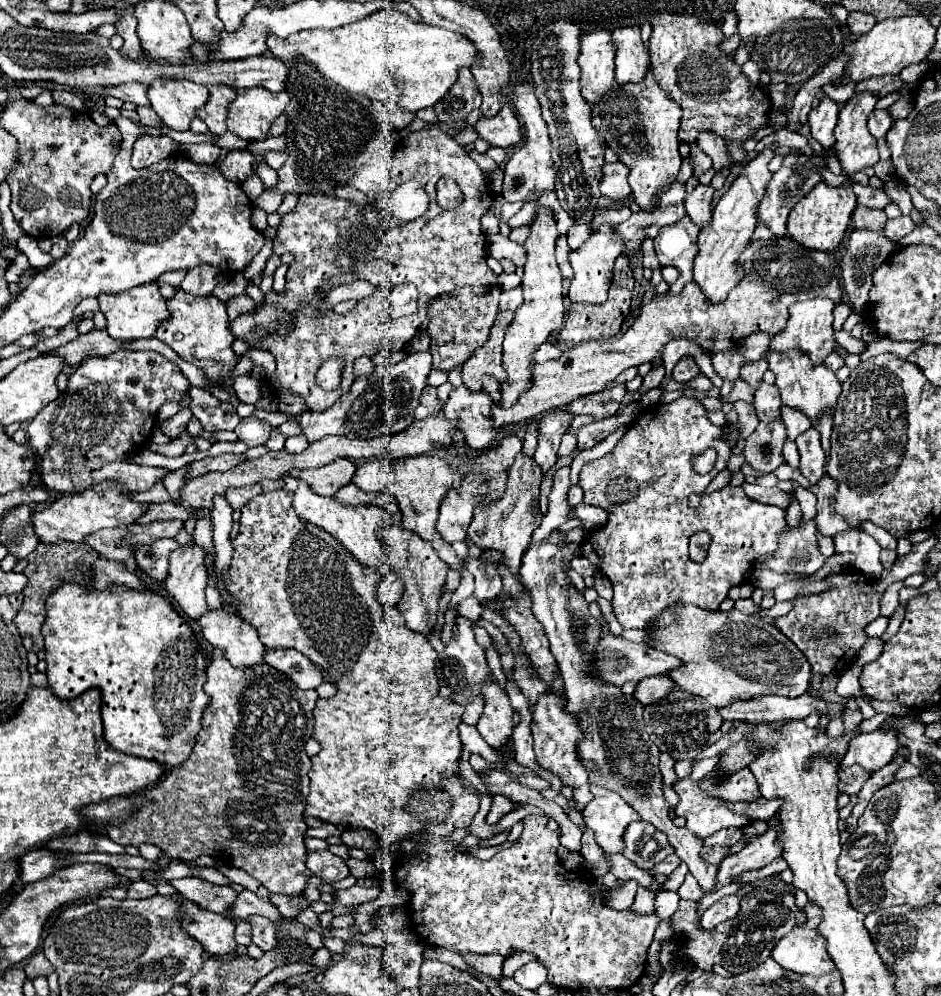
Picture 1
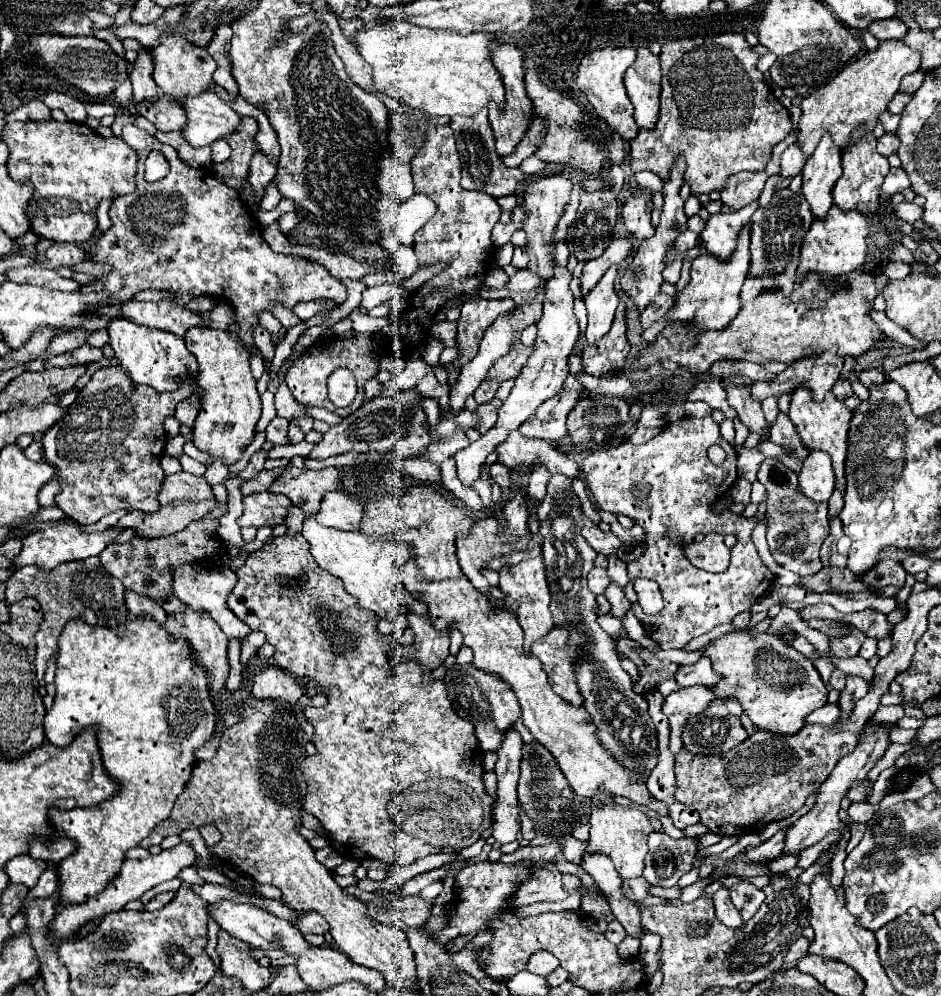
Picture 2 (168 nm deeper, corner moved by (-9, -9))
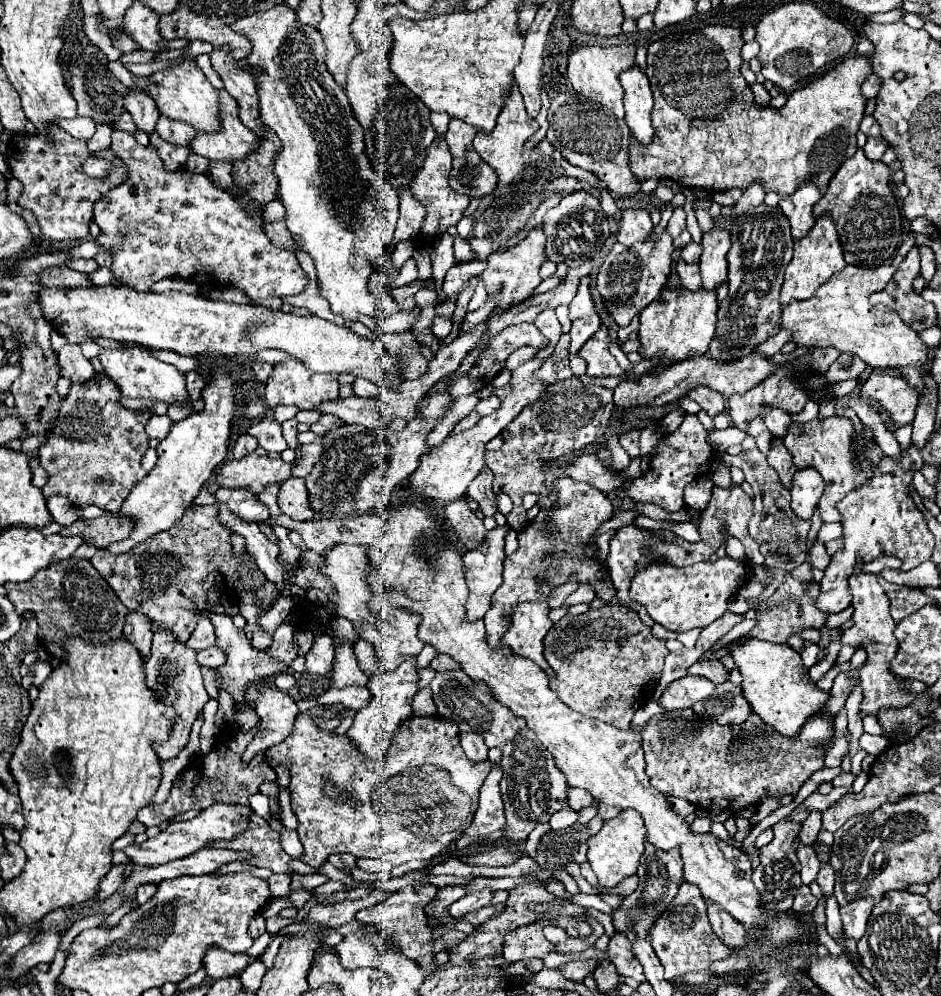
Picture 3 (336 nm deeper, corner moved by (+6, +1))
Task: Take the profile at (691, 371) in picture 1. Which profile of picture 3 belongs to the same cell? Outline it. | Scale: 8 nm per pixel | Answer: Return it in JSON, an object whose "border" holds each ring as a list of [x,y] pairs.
{"border":[[[691,389],[687,393],[687,397],[697,401],[701,405],[701,409],[705,409],[711,417],[723,413],[723,397],[719,393],[713,393],[709,389]]]}

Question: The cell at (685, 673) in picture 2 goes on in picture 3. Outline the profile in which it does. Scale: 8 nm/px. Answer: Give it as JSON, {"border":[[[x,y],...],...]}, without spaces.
{"border":[[[701,659],[693,667],[689,667],[689,673],[701,675],[701,677],[713,681],[713,683],[725,683],[725,681],[729,681],[729,671],[717,659]]]}

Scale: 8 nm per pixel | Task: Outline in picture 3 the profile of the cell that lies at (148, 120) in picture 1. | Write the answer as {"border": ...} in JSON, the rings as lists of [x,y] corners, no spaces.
{"border":[[[157,133],[149,135],[149,143],[151,143],[151,147],[157,149],[167,171],[179,171],[185,167],[185,161],[189,157],[189,149],[181,149],[179,145],[169,145],[167,141],[161,141],[161,137]]]}

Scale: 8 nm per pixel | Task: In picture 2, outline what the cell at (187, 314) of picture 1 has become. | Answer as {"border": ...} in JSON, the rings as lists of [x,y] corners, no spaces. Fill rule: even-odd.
{"border":[[[202,325],[190,327],[184,341],[198,363],[198,371],[190,371],[196,387],[200,389],[200,415],[192,431],[194,445],[210,453],[212,459],[234,463],[240,457],[242,447],[254,439],[254,427],[262,413],[256,381],[250,373],[250,353],[244,349],[238,335]],[[226,423],[232,423],[230,431],[224,429]]]}

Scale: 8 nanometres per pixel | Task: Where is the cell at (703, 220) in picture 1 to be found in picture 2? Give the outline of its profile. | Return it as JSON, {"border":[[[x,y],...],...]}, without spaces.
{"border":[[[756,203],[744,207],[736,213],[714,213],[708,217],[704,231],[700,233],[702,241],[706,243],[708,253],[716,255],[718,259],[726,259],[736,247],[736,235],[742,225],[750,219],[750,215],[758,209]]]}

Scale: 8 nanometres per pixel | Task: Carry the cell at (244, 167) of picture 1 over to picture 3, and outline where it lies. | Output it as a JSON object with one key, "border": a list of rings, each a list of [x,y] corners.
{"border":[[[285,5],[245,17],[237,21],[233,29],[245,33],[253,43],[253,51],[247,57],[249,65],[261,65],[265,69],[265,77],[257,77],[259,109],[263,123],[283,141],[283,151],[275,157],[275,175],[279,177],[279,195],[285,203],[285,225],[289,233],[301,249],[311,255],[317,269],[319,291],[329,301],[333,313],[341,315],[347,323],[359,321],[359,315],[369,315],[381,321],[381,305],[369,293],[367,277],[373,271],[375,259],[381,257],[385,247],[393,241],[395,223],[399,219],[399,199],[391,199],[395,191],[387,183],[385,197],[381,195],[383,181],[365,155],[363,129],[351,113],[345,91],[325,69],[325,45],[319,31],[301,25],[295,11]]]}

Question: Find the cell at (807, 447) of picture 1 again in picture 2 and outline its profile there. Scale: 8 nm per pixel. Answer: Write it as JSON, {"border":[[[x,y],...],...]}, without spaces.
{"border":[[[810,451],[798,479],[804,495],[814,501],[828,501],[836,485],[830,455],[824,451]]]}

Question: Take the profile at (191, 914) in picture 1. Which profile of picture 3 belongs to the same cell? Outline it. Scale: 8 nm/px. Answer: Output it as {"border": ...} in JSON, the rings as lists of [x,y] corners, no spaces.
{"border":[[[209,947],[203,959],[203,967],[211,979],[223,979],[223,977],[233,977],[239,975],[247,965],[251,957],[245,953],[229,953],[221,947]]]}

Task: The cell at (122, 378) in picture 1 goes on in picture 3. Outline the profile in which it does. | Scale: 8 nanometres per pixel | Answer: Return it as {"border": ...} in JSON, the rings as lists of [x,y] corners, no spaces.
{"border":[[[95,375],[93,385],[71,385],[53,433],[37,451],[41,465],[49,473],[43,487],[45,497],[61,493],[63,497],[73,497],[79,505],[99,505],[107,513],[117,513],[129,489],[147,475],[141,469],[141,457],[149,449],[145,433],[149,413],[125,409],[119,399],[121,391],[105,375]]]}

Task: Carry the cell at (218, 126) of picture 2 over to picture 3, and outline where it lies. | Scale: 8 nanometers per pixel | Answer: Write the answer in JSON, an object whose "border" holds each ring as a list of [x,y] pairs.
{"border":[[[221,89],[221,109],[225,109],[221,133],[217,133],[217,137],[201,137],[201,133],[197,133],[193,151],[213,161],[243,161],[259,147],[259,139],[239,121],[239,105],[225,89]]]}

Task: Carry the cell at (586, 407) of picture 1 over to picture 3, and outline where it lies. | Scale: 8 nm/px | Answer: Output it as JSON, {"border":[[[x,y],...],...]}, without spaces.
{"border":[[[577,375],[565,381],[557,381],[555,385],[549,385],[537,401],[527,405],[515,421],[501,433],[505,443],[497,451],[487,453],[487,467],[493,471],[493,493],[505,493],[513,499],[515,507],[521,505],[521,497],[525,493],[549,493],[545,489],[545,475],[541,475],[541,467],[545,459],[561,459],[565,455],[571,455],[589,443],[595,443],[609,431],[609,417],[613,413],[613,391],[599,387],[599,385],[585,385],[579,381]]]}

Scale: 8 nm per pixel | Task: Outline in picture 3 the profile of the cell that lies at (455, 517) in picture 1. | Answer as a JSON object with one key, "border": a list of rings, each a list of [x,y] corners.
{"border":[[[495,527],[493,531],[487,531],[485,541],[475,547],[473,551],[467,551],[463,555],[463,565],[465,565],[465,579],[467,579],[467,587],[469,587],[469,597],[467,597],[467,617],[469,621],[477,621],[483,619],[483,615],[491,609],[491,601],[493,601],[493,593],[497,591],[497,587],[501,585],[503,577],[503,547],[505,547],[505,535],[507,535],[507,527]]]}

